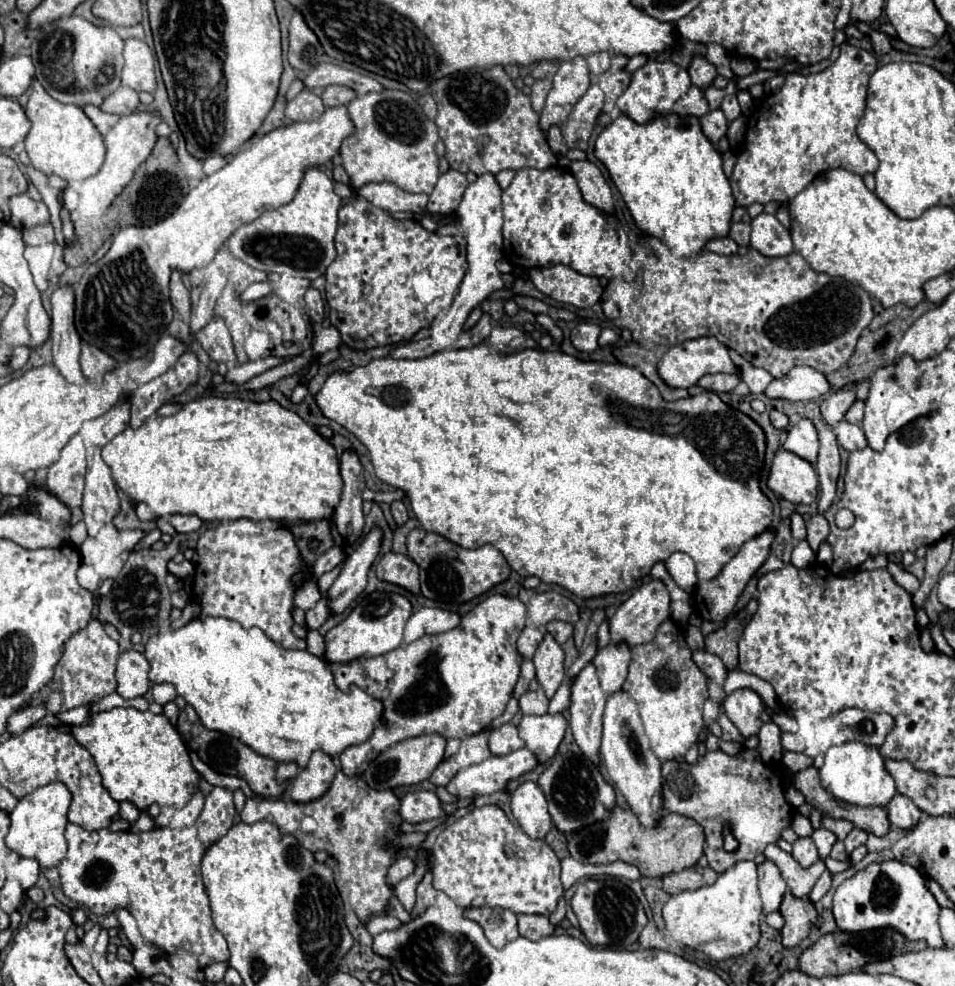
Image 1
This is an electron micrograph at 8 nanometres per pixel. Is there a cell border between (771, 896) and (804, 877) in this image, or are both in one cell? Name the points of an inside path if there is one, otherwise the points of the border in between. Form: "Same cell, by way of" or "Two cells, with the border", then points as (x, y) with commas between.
Two cells, with the border (765, 859), (773, 860), (778, 865), (779, 871), (782, 873), (782, 878), (786, 881), (789, 891)

